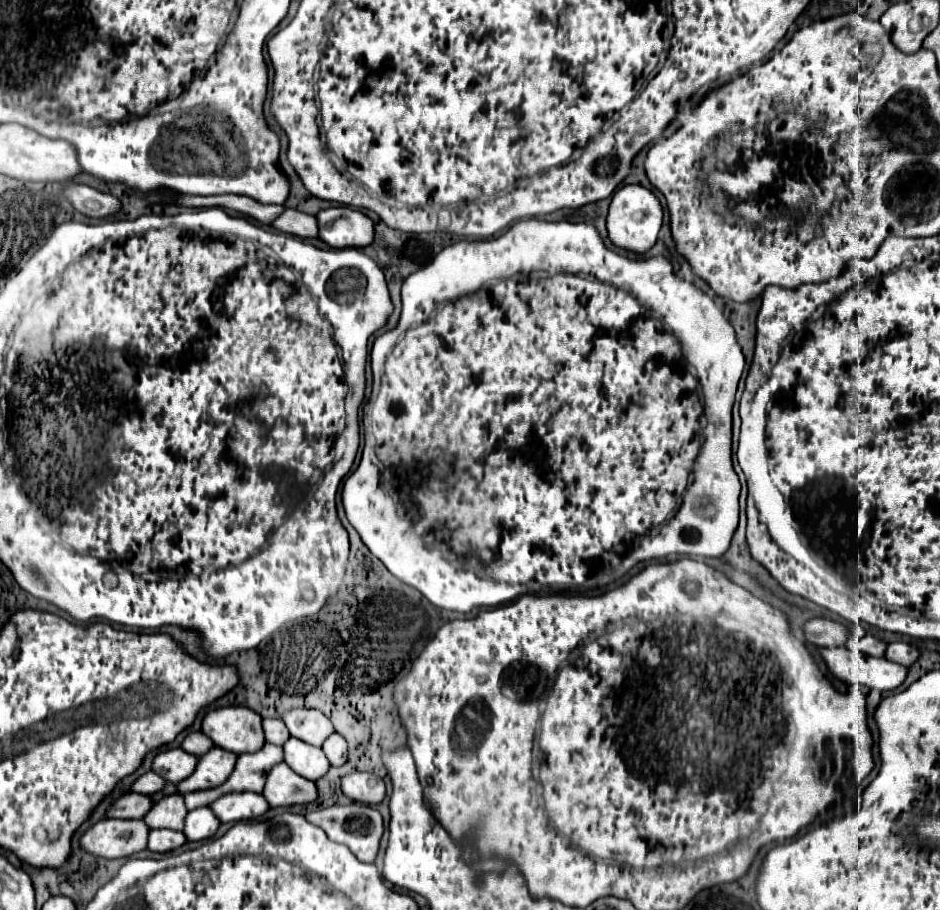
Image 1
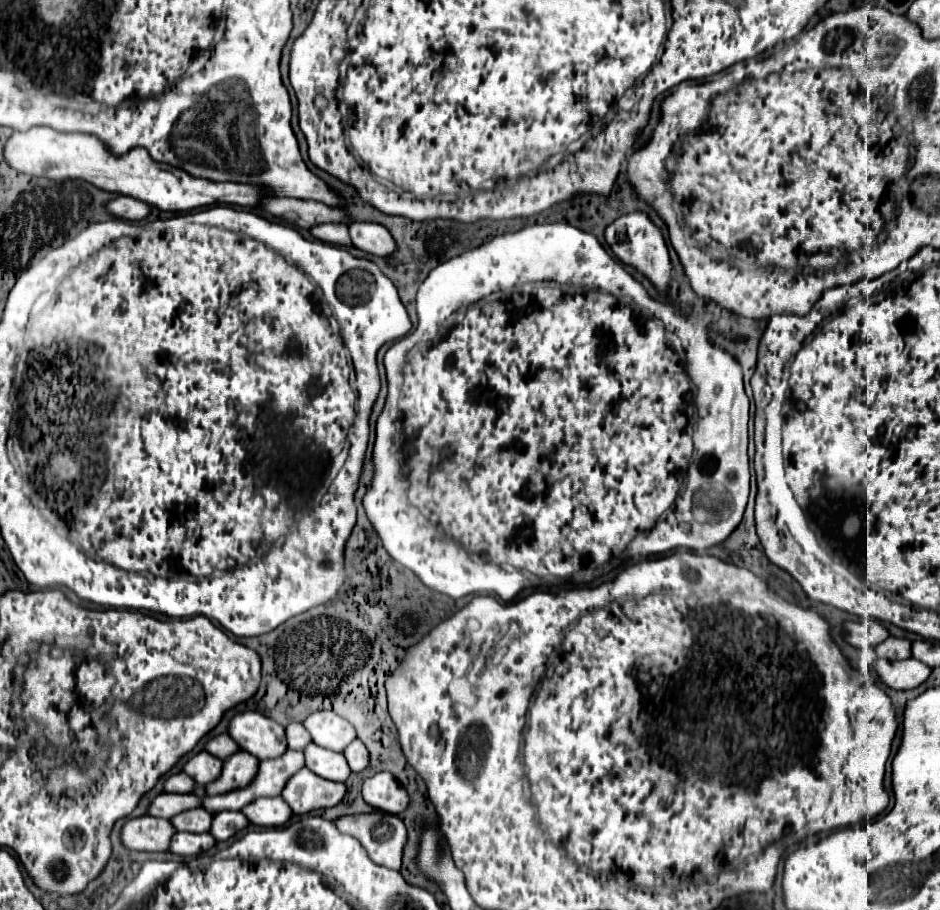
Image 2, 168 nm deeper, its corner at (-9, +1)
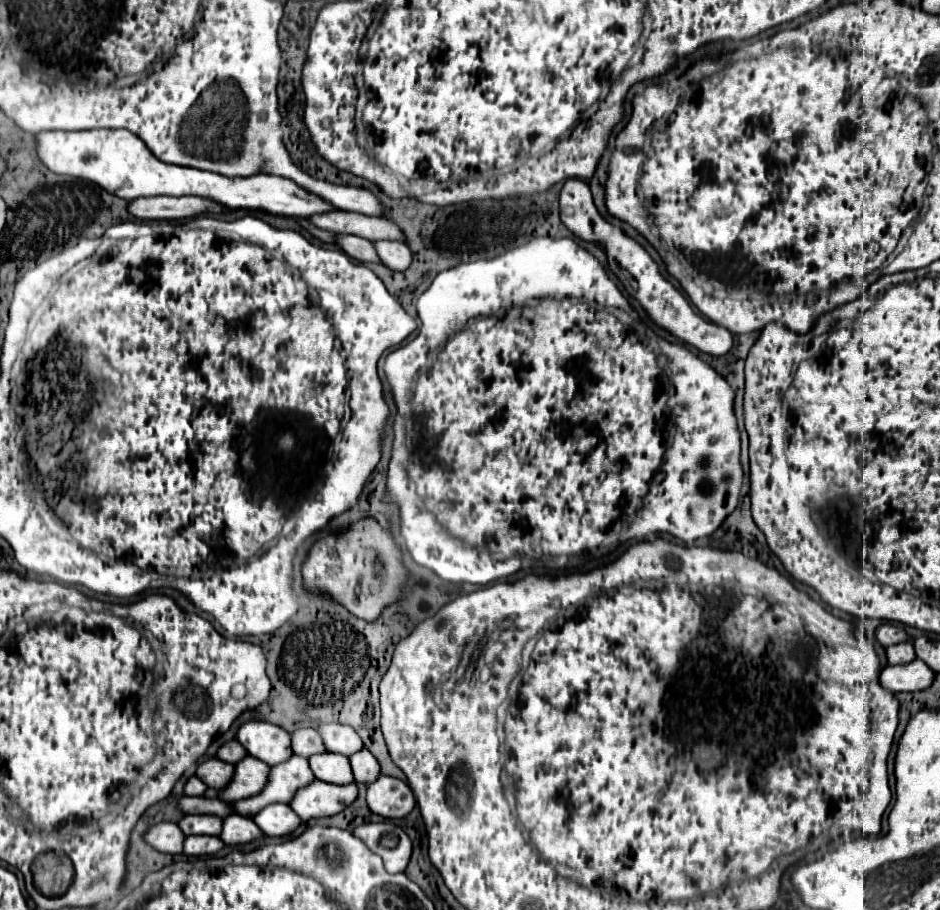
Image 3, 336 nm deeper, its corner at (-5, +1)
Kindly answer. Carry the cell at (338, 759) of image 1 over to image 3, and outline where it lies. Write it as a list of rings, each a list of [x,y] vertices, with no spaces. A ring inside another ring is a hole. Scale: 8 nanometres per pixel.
[[[367,748],[359,750],[349,760],[351,760],[353,774],[355,774],[355,782],[367,786],[367,784],[373,784],[379,778],[379,774],[381,774],[379,762],[375,760],[375,756]]]

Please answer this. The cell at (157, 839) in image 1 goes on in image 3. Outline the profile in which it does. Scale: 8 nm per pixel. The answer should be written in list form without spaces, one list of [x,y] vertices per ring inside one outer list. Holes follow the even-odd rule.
[[[187,836],[185,838],[185,854],[189,856],[213,856],[225,844],[219,836]]]

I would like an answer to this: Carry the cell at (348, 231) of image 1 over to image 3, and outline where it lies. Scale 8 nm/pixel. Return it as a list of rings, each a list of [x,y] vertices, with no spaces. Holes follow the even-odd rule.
[[[381,240],[381,242],[375,242],[375,248],[377,248],[381,262],[395,272],[405,272],[413,262],[413,254],[411,254],[409,246],[403,242]]]

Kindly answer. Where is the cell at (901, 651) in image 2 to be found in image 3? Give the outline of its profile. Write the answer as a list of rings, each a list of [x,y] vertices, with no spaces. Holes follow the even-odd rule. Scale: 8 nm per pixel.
[[[911,642],[893,644],[887,648],[887,662],[889,664],[909,664],[911,660],[915,660],[915,650],[913,650]]]

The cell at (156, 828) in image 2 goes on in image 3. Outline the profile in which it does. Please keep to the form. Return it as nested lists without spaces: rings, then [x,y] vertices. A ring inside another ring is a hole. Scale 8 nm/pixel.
[[[161,822],[161,824],[151,826],[151,830],[145,834],[145,840],[159,852],[181,854],[185,834],[181,832],[181,828],[175,822]]]

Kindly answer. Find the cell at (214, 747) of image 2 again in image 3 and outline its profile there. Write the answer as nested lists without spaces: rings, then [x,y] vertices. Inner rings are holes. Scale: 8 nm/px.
[[[231,740],[231,742],[223,744],[223,746],[219,748],[219,752],[217,752],[217,758],[219,758],[219,760],[225,760],[225,762],[229,762],[229,764],[235,764],[235,762],[239,762],[239,760],[245,758],[245,756],[247,756],[247,750],[245,750],[237,740]]]

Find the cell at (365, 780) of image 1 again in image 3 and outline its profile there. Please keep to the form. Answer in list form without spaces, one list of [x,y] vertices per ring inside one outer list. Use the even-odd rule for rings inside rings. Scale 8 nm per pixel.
[[[381,776],[367,786],[367,804],[373,814],[383,818],[405,818],[415,808],[411,788],[393,776]]]

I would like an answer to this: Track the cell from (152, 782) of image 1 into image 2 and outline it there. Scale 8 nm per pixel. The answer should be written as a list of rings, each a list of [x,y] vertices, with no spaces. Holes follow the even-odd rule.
[[[179,772],[179,774],[173,774],[173,776],[169,776],[169,778],[165,780],[163,790],[165,790],[165,792],[181,792],[181,794],[189,794],[189,792],[193,790],[193,786],[195,786],[195,782],[193,782],[187,774]]]

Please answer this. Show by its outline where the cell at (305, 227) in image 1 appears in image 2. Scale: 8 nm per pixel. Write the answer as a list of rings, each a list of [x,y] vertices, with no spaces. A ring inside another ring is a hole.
[[[343,222],[317,224],[317,226],[311,228],[311,234],[313,234],[317,240],[321,240],[321,242],[339,244],[339,246],[351,246],[349,232],[347,232],[347,224],[343,226]]]

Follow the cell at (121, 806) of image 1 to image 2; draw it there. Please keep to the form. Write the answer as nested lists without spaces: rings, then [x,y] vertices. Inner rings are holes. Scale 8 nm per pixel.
[[[159,794],[147,808],[149,816],[157,816],[157,818],[173,818],[175,814],[189,810],[189,808],[197,808],[201,806],[201,798],[197,798],[195,794]]]

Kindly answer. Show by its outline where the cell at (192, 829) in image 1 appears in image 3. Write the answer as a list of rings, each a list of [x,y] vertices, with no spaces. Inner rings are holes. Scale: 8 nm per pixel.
[[[231,814],[223,820],[223,832],[219,836],[227,846],[239,846],[239,844],[249,844],[253,840],[263,838],[263,832],[259,826],[245,816]]]

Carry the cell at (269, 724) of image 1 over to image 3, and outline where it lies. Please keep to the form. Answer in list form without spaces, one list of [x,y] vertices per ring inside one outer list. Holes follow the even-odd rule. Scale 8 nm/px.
[[[299,728],[291,734],[291,738],[293,738],[293,752],[299,756],[309,758],[313,754],[327,752],[325,744],[321,742],[321,736],[313,728]]]

